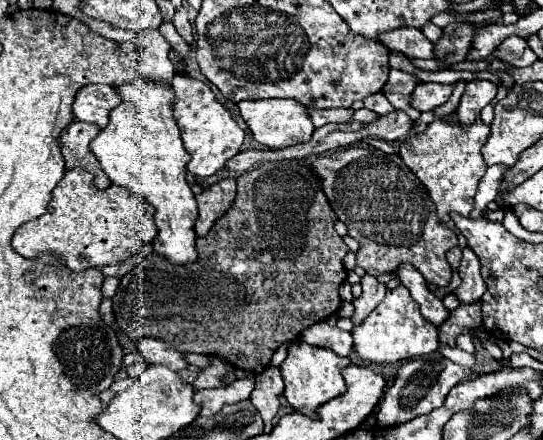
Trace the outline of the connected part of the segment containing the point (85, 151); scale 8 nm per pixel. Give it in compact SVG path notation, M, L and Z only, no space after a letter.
M73 121L71 125L67 125L61 135L59 135L59 149L61 155L65 159L67 169L85 169L89 171L95 179L93 185L97 189L107 189L111 185L111 181L105 177L99 161L93 157L89 143L97 137L101 129L97 129L97 125L89 125L89 123L81 123L81 121Z

